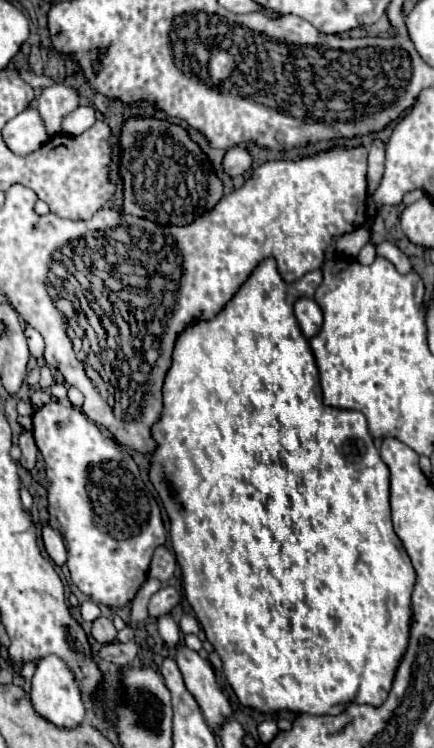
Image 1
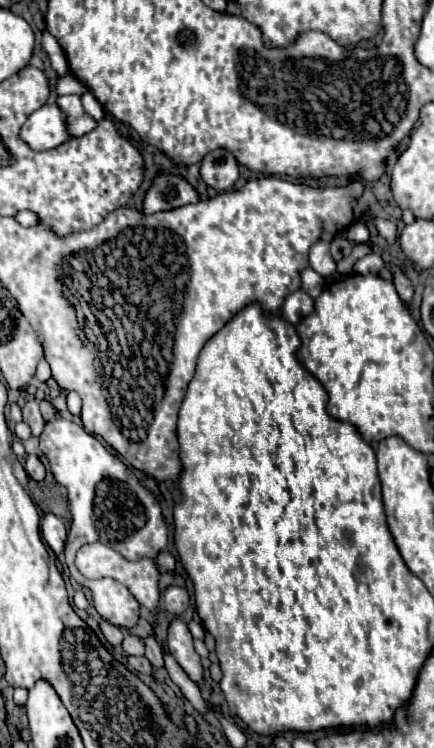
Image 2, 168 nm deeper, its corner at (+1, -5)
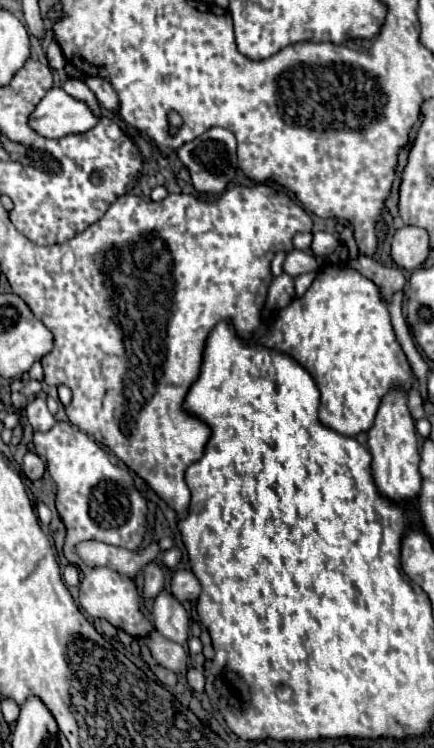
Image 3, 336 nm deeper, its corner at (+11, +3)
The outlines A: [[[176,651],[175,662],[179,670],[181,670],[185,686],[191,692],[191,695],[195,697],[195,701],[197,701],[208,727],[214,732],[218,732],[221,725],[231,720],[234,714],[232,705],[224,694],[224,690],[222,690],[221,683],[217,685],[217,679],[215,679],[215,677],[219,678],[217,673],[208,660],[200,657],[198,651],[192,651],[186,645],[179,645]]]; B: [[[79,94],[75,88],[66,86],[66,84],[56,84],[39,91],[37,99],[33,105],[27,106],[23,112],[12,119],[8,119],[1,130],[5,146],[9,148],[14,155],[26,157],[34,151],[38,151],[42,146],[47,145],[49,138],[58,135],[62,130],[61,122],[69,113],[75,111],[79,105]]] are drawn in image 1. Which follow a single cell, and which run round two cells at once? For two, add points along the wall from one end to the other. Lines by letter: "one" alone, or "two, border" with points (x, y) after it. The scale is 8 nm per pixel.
A: one
B: two, border (34, 103), (44, 131), (50, 137)

